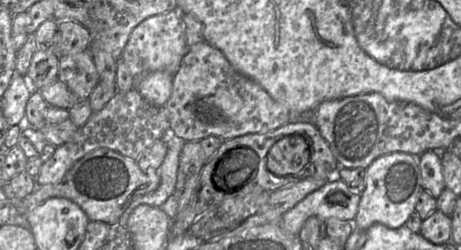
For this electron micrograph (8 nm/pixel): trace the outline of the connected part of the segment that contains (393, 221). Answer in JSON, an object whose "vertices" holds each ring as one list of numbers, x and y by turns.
{"vertices":[[393,152,375,159,365,169,366,186,360,194,358,211,354,219,355,228,367,231,374,224,389,228,405,226,415,212,418,195,423,189,418,158,404,152]]}

